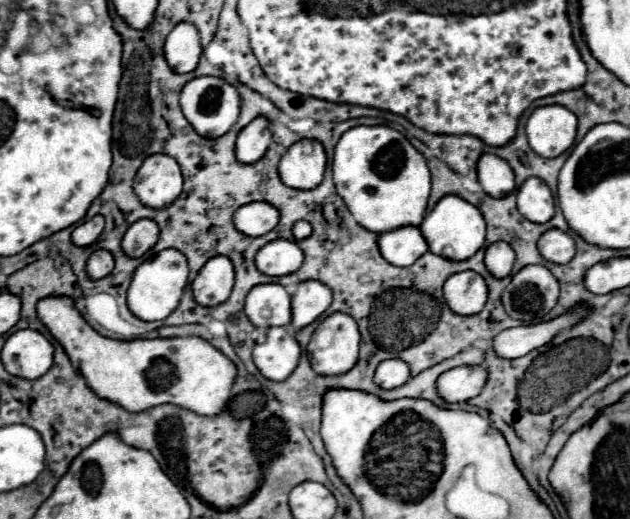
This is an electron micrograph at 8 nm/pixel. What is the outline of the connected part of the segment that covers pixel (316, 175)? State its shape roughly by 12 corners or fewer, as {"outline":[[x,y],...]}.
{"outline":[[302,139],[280,159],[286,187],[308,191],[322,183],[326,153]]}

